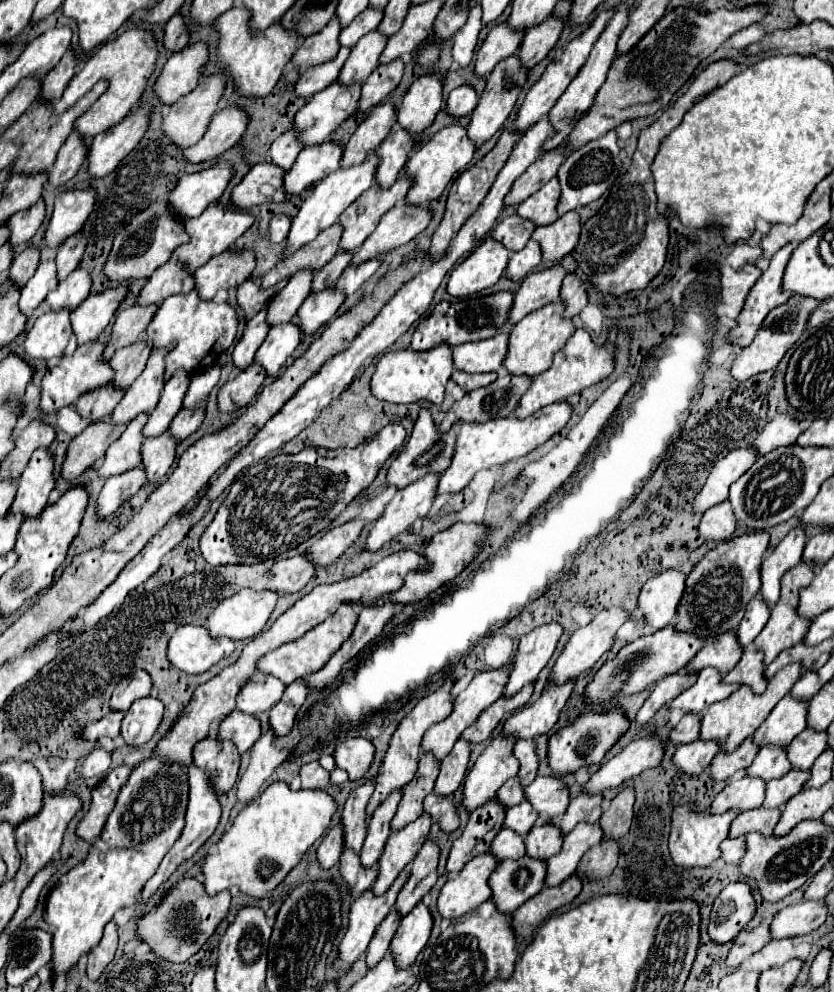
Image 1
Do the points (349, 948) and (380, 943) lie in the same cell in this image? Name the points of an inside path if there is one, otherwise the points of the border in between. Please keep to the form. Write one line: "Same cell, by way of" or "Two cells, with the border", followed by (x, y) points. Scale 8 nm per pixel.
Two cells, with the border (366, 953), (373, 934), (376, 933), (376, 929), (378, 929), (380, 923), (384, 921), (388, 913), (394, 908)

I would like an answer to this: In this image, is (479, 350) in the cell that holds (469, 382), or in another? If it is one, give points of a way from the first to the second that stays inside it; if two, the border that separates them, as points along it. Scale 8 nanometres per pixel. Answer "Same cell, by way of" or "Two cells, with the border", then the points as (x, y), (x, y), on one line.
Two cells, with the border (455, 369), (459, 369), (461, 370), (461, 372), (466, 372), (469, 374), (482, 374), (492, 371), (500, 373)

